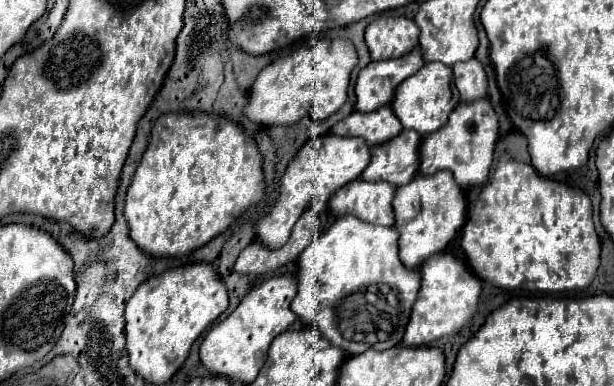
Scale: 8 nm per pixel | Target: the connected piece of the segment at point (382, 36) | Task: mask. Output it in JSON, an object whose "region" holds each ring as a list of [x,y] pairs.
{"region":[[[377,16],[365,28],[365,42],[371,52],[371,60],[401,58],[419,46],[419,28],[413,20],[403,16]]]}

